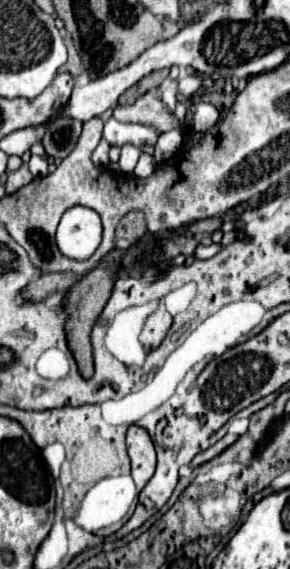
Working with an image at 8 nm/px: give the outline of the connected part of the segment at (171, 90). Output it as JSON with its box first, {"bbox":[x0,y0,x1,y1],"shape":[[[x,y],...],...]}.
{"bbox":[162,79,178,113],"shape":[[[175,79],[171,82],[170,87],[167,88],[162,93],[162,100],[164,103],[166,103],[167,107],[172,111],[172,113],[175,113],[176,103],[178,103],[177,100],[177,85],[178,85],[178,79]]]}

